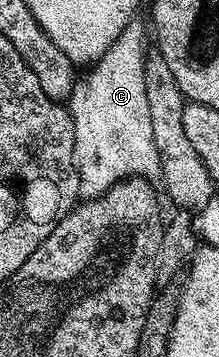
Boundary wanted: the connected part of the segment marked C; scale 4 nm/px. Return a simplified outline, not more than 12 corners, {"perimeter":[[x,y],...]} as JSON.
{"perimeter":[[130,23],[79,78],[80,197],[156,179],[144,29]]}

